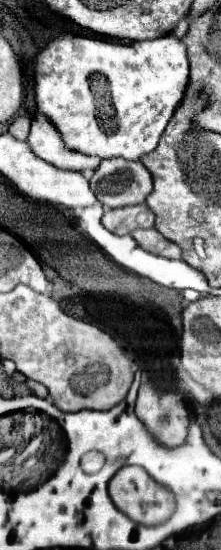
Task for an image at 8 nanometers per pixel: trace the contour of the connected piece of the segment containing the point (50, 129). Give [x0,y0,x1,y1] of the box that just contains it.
[28,115,100,171]

